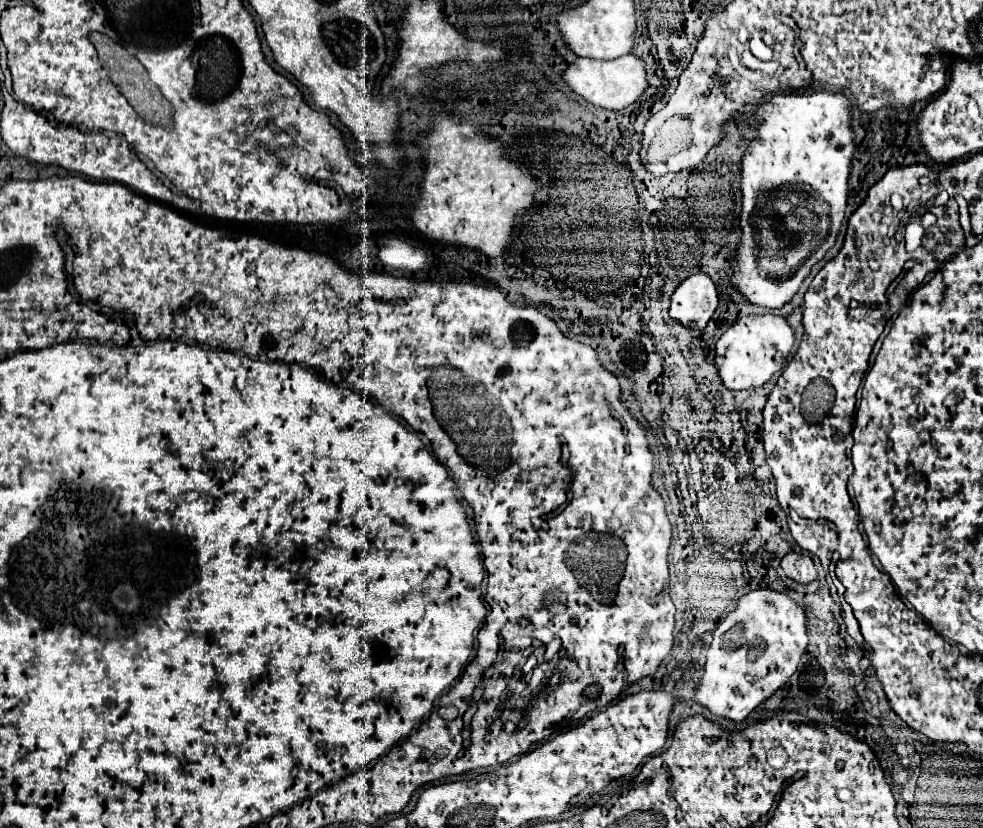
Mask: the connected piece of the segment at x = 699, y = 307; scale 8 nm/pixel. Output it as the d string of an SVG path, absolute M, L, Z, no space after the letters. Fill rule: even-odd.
M705 273L687 277L671 295L669 317L689 329L701 331L719 305L717 289Z

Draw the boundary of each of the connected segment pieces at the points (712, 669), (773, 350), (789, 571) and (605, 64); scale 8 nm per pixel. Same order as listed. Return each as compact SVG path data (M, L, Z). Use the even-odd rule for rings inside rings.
M757 589L743 595L737 609L713 631L693 703L709 709L715 717L745 721L753 709L789 681L807 649L807 641L805 611L789 595L771 589Z
M747 315L737 319L717 341L715 345L715 367L719 369L721 383L729 391L749 391L765 385L785 363L791 345L793 329L787 319L781 315Z
M787 553L783 559L781 559L781 567L785 571L785 575L801 585L807 585L811 581L817 579L817 571L815 571L815 565L813 565L813 559L805 553Z
M623 55L611 61L599 61L599 59L577 59L575 63L571 63L565 71L563 71L563 81L569 85L569 89L577 95L581 95L585 101L603 107L603 109L611 109L611 111L619 111L627 105L631 105L633 101L637 101L643 91L649 87L647 85L647 77L645 77L645 63L635 57L635 55Z

